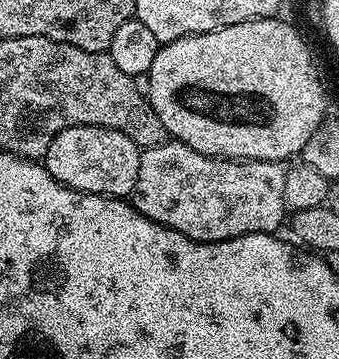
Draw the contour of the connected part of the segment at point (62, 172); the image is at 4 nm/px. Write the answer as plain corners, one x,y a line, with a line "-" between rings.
74,126
60,131
51,141
44,158
46,170
60,183
81,193
98,193
101,197
129,198
136,187
136,175
140,175
142,150
128,135
102,126

